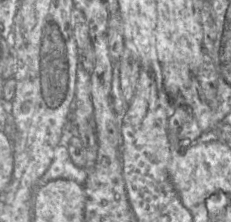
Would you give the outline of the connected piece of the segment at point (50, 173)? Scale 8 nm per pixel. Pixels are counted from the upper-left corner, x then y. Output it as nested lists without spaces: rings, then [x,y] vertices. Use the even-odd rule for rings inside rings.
[[[60,143],[54,150],[53,160],[41,177],[39,186],[56,179],[70,179],[84,185],[86,177],[87,170],[77,167],[70,158],[66,143]]]

